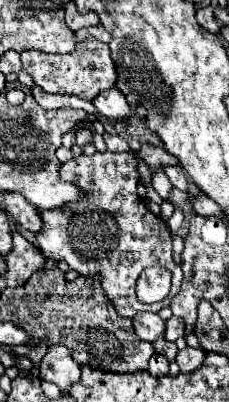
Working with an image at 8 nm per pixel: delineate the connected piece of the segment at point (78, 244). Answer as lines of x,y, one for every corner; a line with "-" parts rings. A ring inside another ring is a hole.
97,151
91,157
87,155
79,155
73,157
67,163
61,163
59,175
63,181
73,183
79,191
81,197
61,209
47,209
47,211
39,211
43,227
41,231
35,235
37,237
37,245
41,249
41,253
49,259
57,259
57,261
65,261
71,269
75,269
79,275
83,277
93,277
99,275
105,295
109,295
109,299
113,301
117,313
121,313
123,317
135,317
141,311
159,311
163,307
169,307
171,299
181,291
181,279
183,279
183,271
181,267
173,261
173,249
171,249
171,233
167,229
167,223
153,215
147,207
147,203
137,195
137,183
139,183
139,173
137,173
137,159
133,153
111,153
111,151
-
149,265
163,265
165,269
171,271
173,275
173,285
171,285
171,293
157,303
145,305
137,299
135,295
135,281
139,277
139,273
149,267

